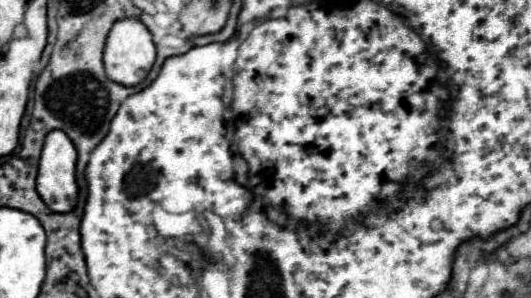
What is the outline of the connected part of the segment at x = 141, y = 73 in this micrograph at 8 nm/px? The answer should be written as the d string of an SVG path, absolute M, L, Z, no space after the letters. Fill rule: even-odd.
M139 18L117 20L107 36L103 62L105 62L107 76L113 82L119 82L123 86L135 86L135 84L143 82L147 78L153 62L155 62L155 46L153 46L151 32L147 30L147 26Z

